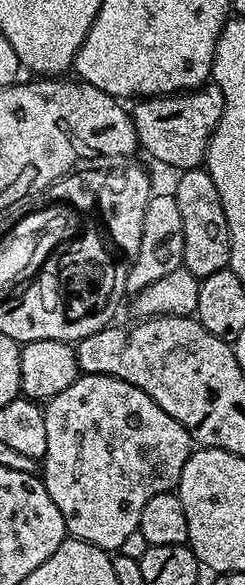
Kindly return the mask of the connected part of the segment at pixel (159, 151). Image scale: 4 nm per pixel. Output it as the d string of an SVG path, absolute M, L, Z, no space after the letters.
M212 82L205 87L175 96L146 96L131 108L137 143L149 156L169 168L200 168L209 155L209 139L223 118L223 90Z

